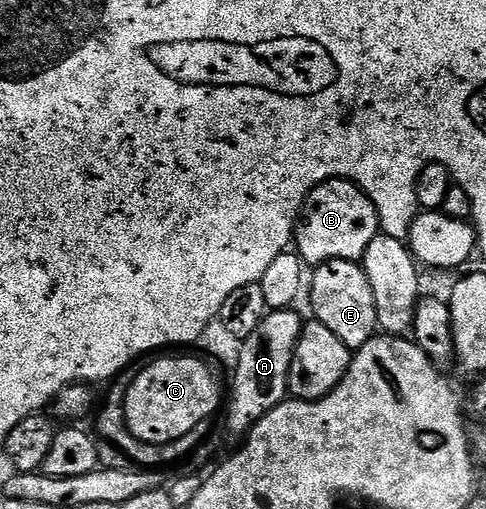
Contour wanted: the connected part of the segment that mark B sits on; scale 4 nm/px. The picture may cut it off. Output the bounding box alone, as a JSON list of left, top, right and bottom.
[292,178,379,268]

